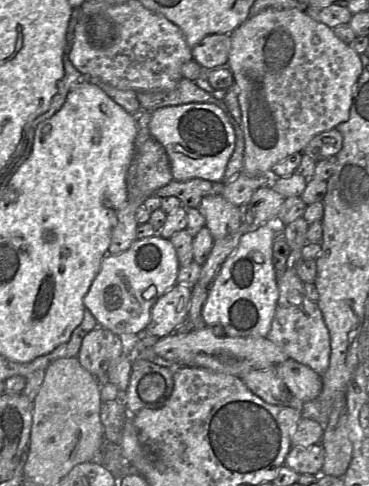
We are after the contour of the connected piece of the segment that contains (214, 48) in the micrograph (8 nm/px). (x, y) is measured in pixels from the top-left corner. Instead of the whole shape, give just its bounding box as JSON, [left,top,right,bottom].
[192,34,230,70]

